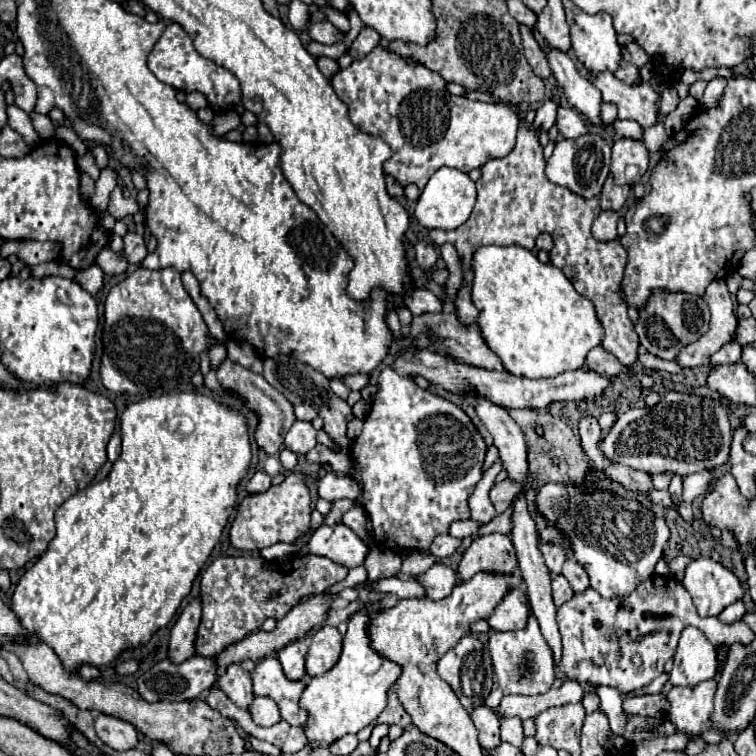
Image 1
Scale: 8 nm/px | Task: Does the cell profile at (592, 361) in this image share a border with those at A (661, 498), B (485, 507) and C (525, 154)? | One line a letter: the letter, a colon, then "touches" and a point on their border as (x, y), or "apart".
A: apart
B: apart
C: touches (615, 356)

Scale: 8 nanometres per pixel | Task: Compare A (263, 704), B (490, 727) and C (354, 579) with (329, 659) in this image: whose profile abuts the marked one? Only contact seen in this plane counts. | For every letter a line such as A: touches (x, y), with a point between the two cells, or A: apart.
A: apart
B: apart
C: apart

